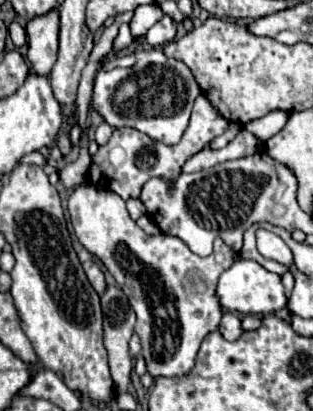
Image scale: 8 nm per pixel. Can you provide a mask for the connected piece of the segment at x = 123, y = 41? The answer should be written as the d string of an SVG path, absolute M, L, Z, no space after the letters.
M121 24L121 26L119 26L119 36L117 36L113 48L115 48L115 50L119 50L119 48L127 48L131 42L133 42L133 38L131 38L129 24Z

